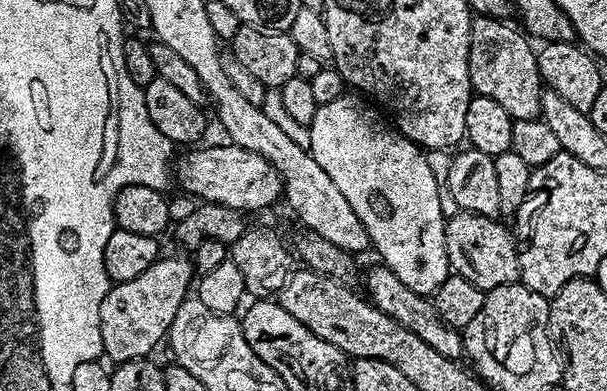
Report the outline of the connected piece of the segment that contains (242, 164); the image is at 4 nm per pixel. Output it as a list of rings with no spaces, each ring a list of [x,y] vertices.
[[[222,142],[219,148],[202,147],[183,151],[186,153],[179,158],[178,164],[176,160],[176,184],[178,180],[183,193],[208,204],[223,204],[247,213],[280,200],[283,195],[282,179],[268,161],[260,158],[260,154],[252,154],[229,142]]]

